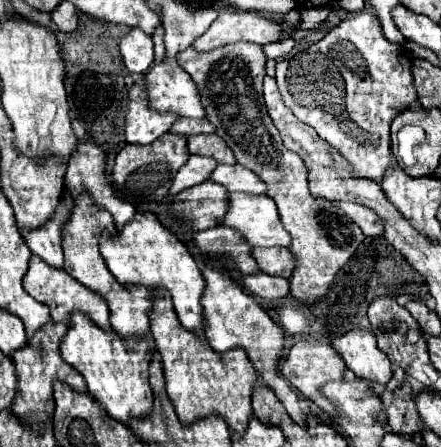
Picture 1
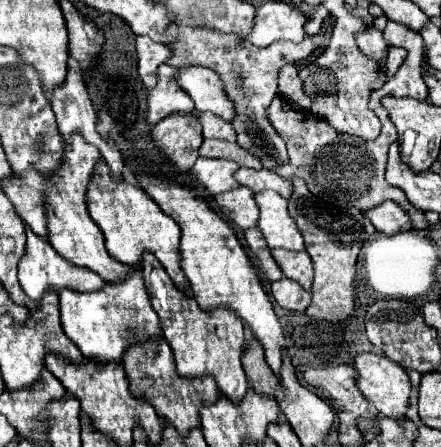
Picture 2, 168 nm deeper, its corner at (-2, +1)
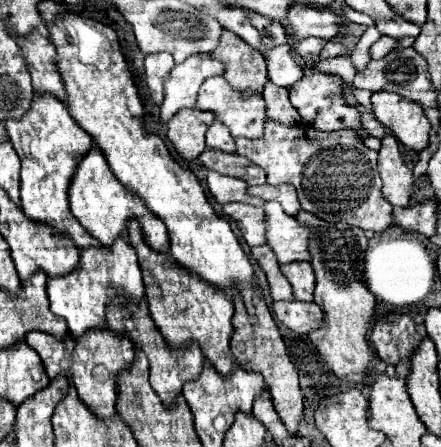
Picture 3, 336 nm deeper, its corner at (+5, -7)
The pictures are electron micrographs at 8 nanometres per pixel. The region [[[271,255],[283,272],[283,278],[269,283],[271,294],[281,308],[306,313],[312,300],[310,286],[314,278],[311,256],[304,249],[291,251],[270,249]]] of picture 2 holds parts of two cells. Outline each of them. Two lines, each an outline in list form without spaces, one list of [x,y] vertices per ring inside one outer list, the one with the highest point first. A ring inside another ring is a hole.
[[[282,248],[270,249],[270,251],[278,269],[283,272],[283,277],[299,283],[302,288],[310,291],[314,269],[308,252],[304,249],[291,251]]]
[[[281,278],[268,284],[275,302],[281,308],[306,313],[306,308],[312,300],[310,291],[302,288],[299,283]]]

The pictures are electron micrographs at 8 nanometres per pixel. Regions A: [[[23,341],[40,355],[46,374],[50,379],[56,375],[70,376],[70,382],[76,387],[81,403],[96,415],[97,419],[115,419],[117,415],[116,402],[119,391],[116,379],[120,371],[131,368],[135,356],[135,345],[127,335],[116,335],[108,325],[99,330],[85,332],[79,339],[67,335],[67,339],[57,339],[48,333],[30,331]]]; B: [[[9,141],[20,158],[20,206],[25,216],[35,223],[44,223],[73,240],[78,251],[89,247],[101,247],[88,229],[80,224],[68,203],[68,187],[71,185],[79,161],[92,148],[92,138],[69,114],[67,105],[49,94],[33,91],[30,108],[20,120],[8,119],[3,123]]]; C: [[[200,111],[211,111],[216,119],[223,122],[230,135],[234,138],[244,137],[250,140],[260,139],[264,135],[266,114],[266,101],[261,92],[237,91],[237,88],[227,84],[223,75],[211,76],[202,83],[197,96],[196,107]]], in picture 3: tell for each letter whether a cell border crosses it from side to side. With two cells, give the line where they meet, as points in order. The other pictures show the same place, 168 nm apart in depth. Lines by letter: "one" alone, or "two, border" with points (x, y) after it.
A: one
B: one
C: one

